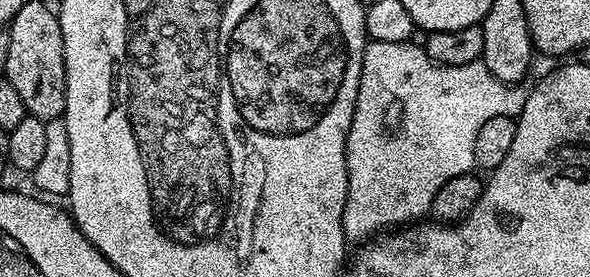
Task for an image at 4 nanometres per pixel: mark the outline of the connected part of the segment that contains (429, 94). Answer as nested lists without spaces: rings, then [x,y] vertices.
[[[369,40],[362,55],[358,95],[344,148],[348,172],[346,207],[342,211],[345,238],[349,242],[364,243],[393,227],[404,227],[427,218],[438,190],[450,179],[476,169],[474,138],[486,119],[498,115],[519,117],[527,98],[528,89],[523,84],[507,85],[494,79],[483,60],[462,67],[437,65],[425,49],[414,47],[411,41],[378,43]]]

